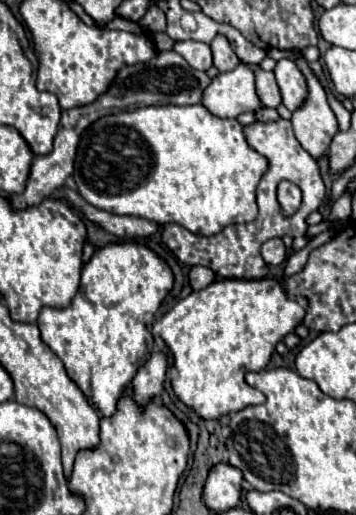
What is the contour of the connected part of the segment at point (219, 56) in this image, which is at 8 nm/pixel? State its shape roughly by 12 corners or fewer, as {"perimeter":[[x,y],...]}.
{"perimeter":[[221,34],[211,42],[213,66],[229,72],[239,64],[229,40]]}

